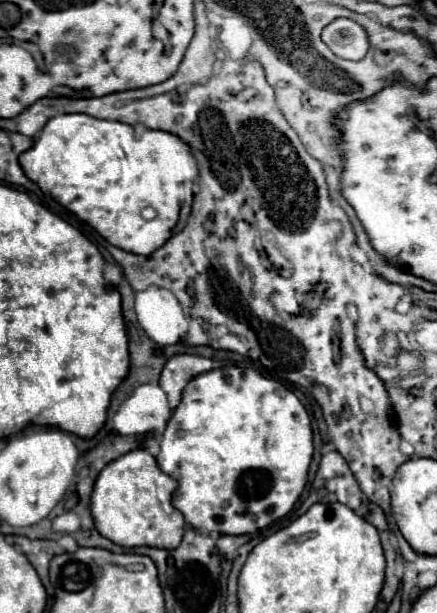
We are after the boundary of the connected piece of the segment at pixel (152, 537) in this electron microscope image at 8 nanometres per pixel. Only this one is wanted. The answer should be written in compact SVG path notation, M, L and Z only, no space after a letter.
M136 448L110 462L100 472L90 506L94 526L104 538L112 540L122 548L178 548L184 536L184 518L172 508L172 495L177 487L176 480L160 472L154 456L146 448Z

